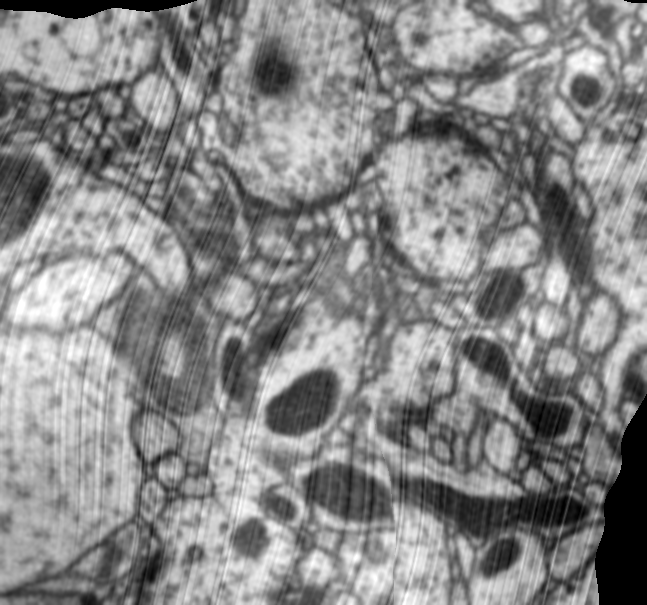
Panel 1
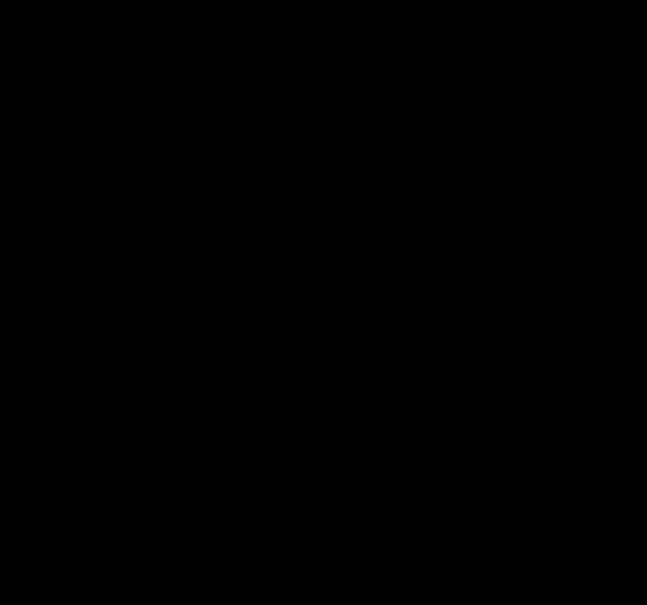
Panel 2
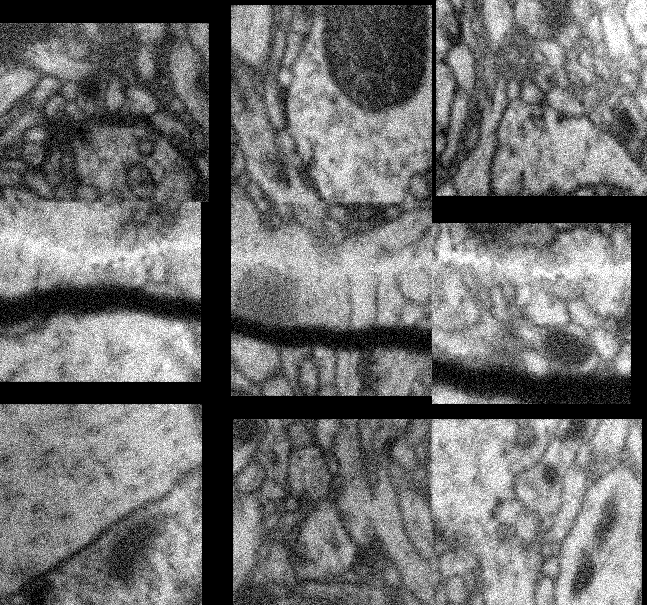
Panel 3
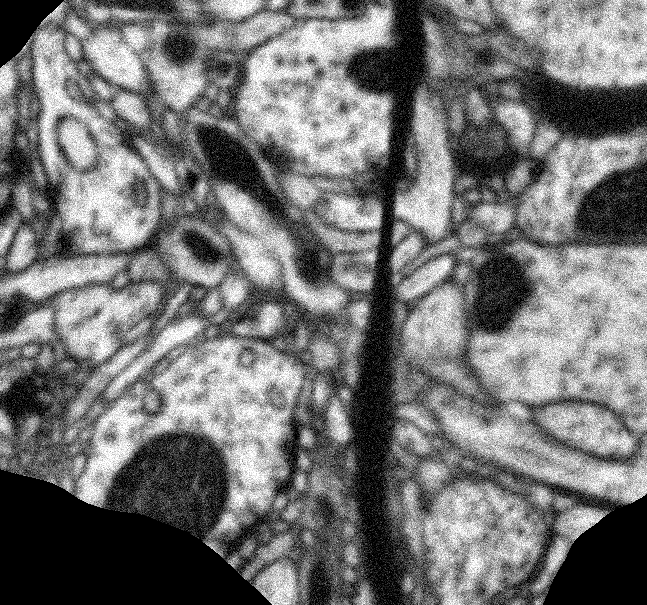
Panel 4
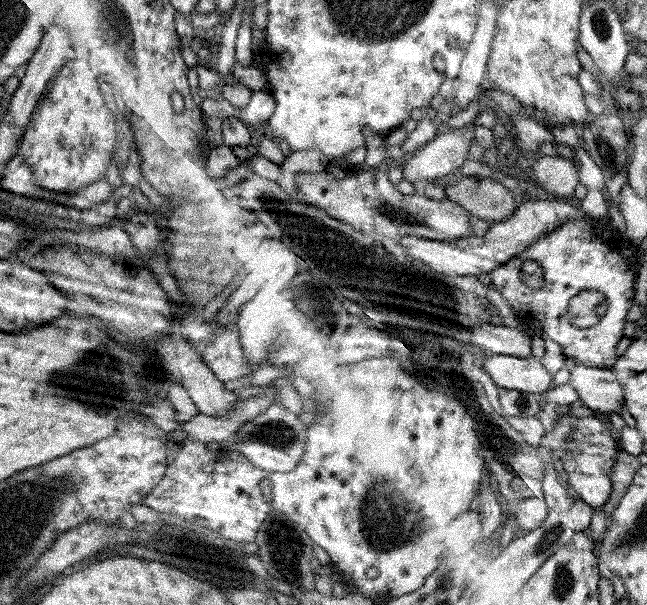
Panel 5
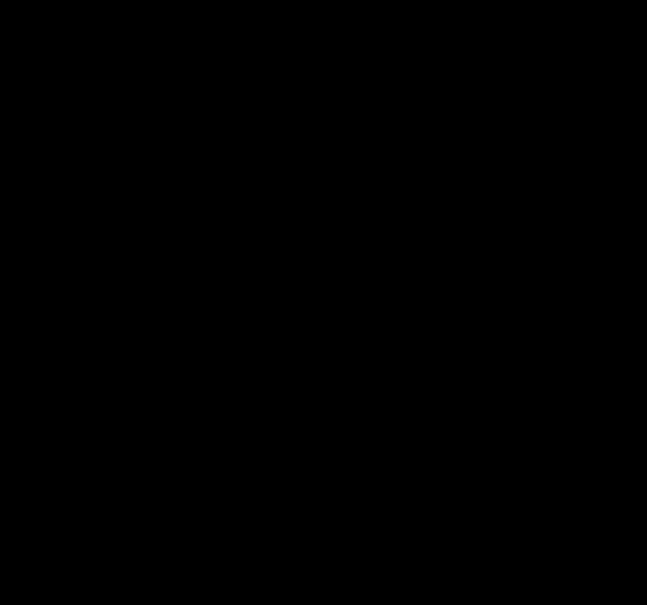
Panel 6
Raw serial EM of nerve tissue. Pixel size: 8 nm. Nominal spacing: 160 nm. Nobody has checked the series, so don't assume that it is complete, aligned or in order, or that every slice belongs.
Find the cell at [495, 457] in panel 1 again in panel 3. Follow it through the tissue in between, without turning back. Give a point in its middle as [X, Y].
[610, 437]

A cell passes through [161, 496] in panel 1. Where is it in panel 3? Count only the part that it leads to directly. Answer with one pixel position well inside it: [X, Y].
[274, 453]

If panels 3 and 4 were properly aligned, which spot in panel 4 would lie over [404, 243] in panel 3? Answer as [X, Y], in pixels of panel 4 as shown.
[254, 310]

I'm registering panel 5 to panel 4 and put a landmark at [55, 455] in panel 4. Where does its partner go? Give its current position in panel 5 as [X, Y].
[496, 15]

